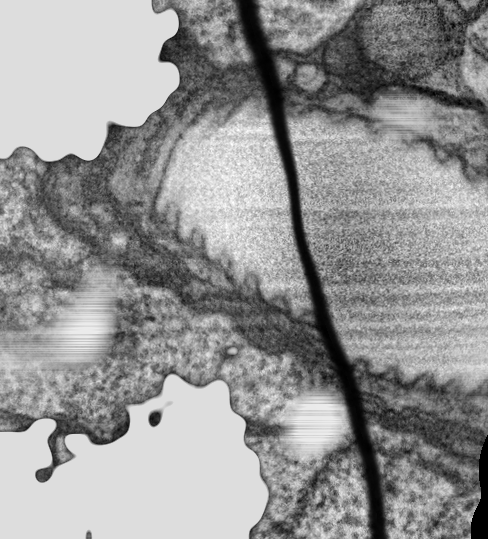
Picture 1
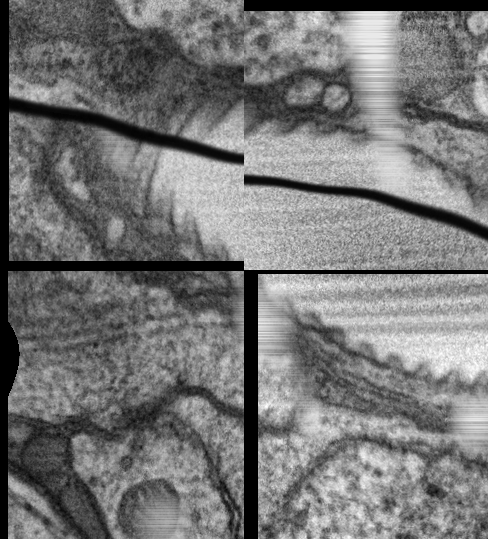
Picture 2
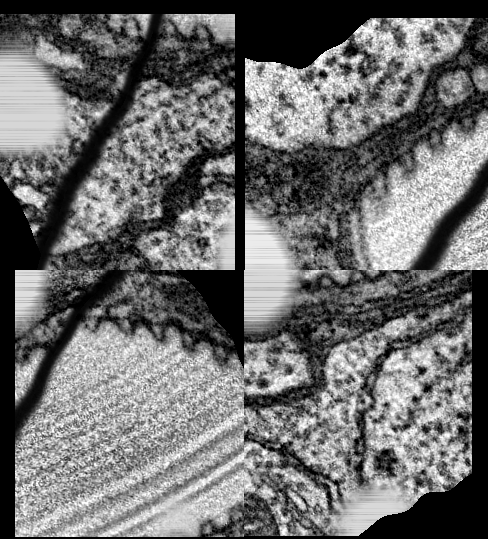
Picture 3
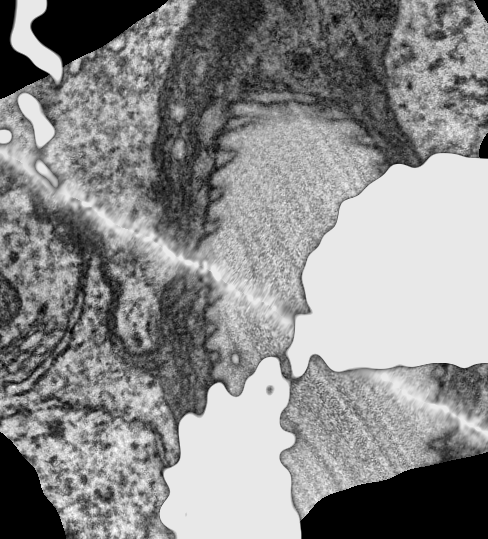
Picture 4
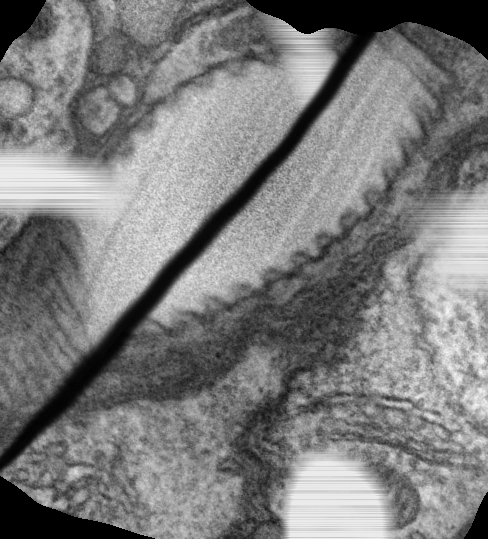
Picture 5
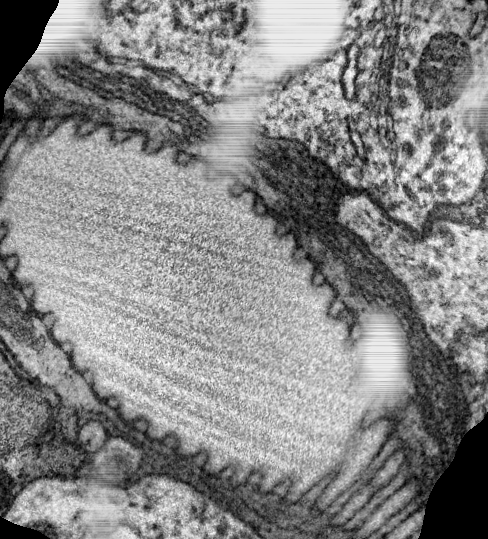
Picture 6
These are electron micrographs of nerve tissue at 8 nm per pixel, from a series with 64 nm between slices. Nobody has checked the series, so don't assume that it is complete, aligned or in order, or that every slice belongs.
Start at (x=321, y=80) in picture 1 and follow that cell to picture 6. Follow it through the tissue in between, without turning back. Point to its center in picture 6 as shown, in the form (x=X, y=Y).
(x=92, y=435)

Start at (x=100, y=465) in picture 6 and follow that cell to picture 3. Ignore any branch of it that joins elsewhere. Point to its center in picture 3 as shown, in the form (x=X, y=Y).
(x=456, y=85)

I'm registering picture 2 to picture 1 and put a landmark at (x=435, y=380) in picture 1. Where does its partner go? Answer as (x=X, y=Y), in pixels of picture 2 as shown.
(x=462, y=379)

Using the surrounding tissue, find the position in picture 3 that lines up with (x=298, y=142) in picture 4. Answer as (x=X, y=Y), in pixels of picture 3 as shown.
(x=392, y=242)

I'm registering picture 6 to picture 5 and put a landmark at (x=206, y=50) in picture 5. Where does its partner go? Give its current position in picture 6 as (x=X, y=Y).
(x=41, y=351)

